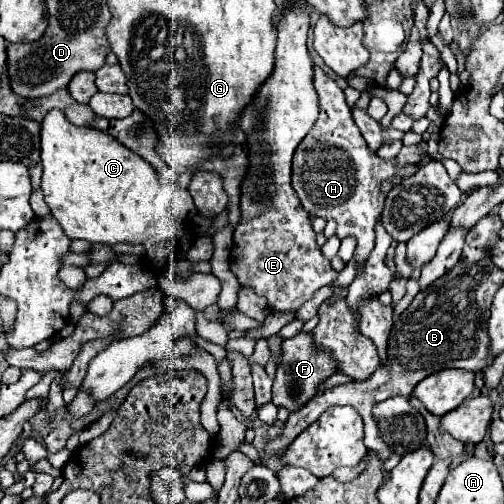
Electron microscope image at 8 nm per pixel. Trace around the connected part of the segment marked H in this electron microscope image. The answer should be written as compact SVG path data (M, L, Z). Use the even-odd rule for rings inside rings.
M314 67L314 89L318 95L320 113L312 131L300 141L292 159L292 187L302 203L302 207L312 217L334 219L336 237L342 241L346 237L356 239L354 261L358 271L364 269L374 243L376 243L376 223L382 217L386 193L380 191L382 181L400 183L416 175L418 167L406 165L398 167L396 159L380 159L372 153L354 125L350 107L346 105L344 91L330 79L320 67Z

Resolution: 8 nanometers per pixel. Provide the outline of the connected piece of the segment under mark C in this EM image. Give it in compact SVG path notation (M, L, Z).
M56 109L44 117L40 141L44 201L66 237L104 245L138 245L148 239L154 197L160 193L160 181L150 163L100 131L68 123L64 113Z

